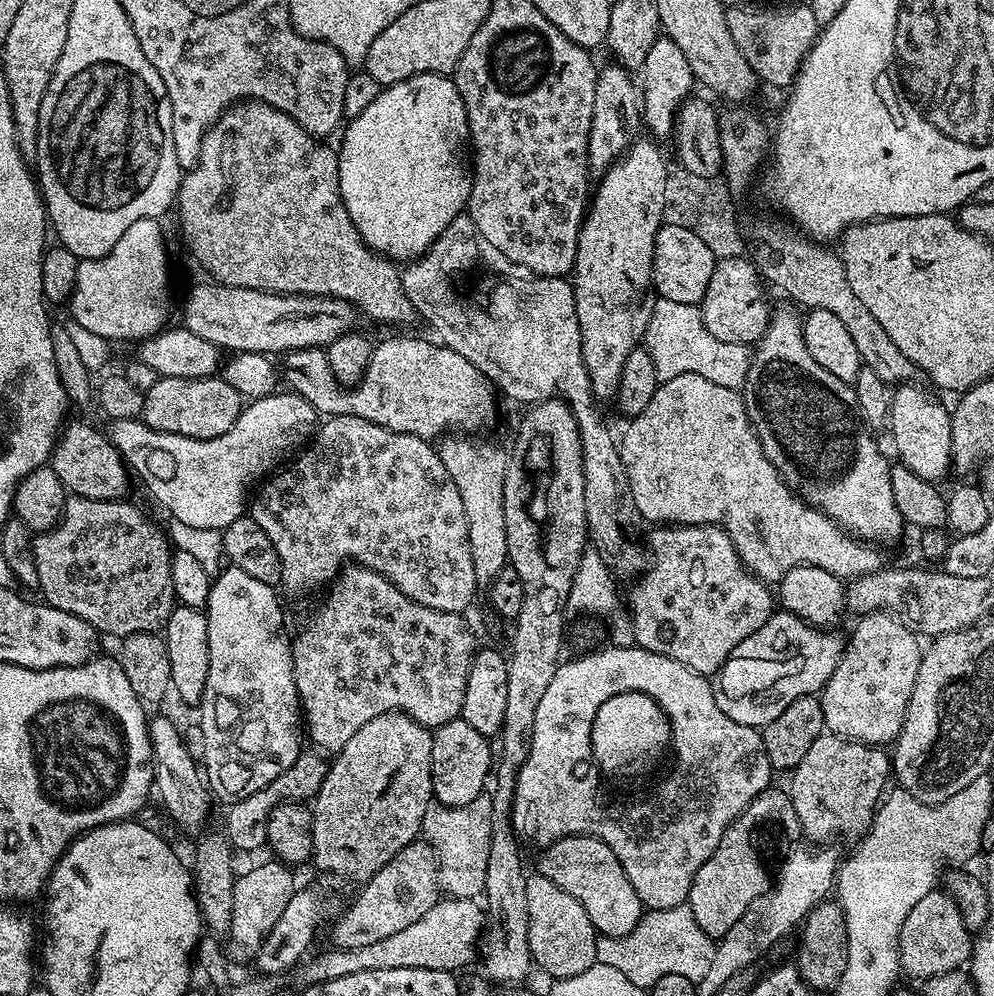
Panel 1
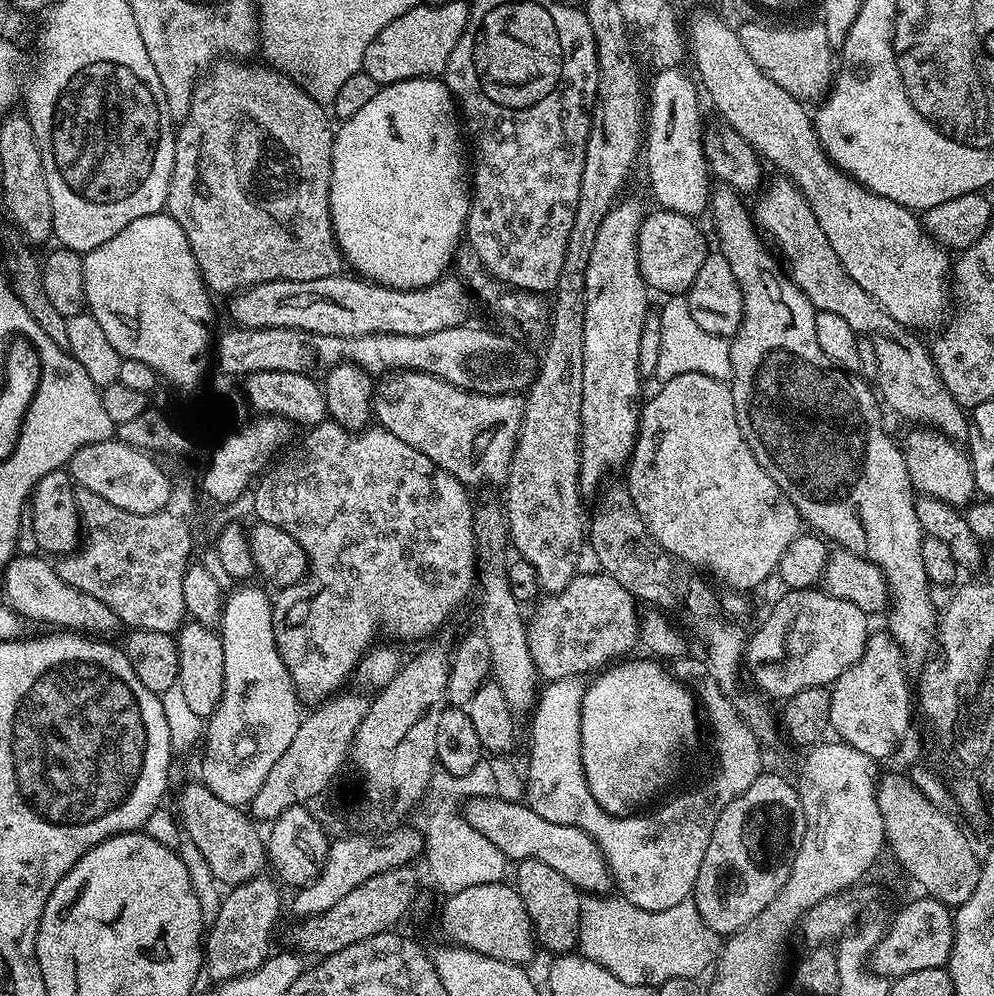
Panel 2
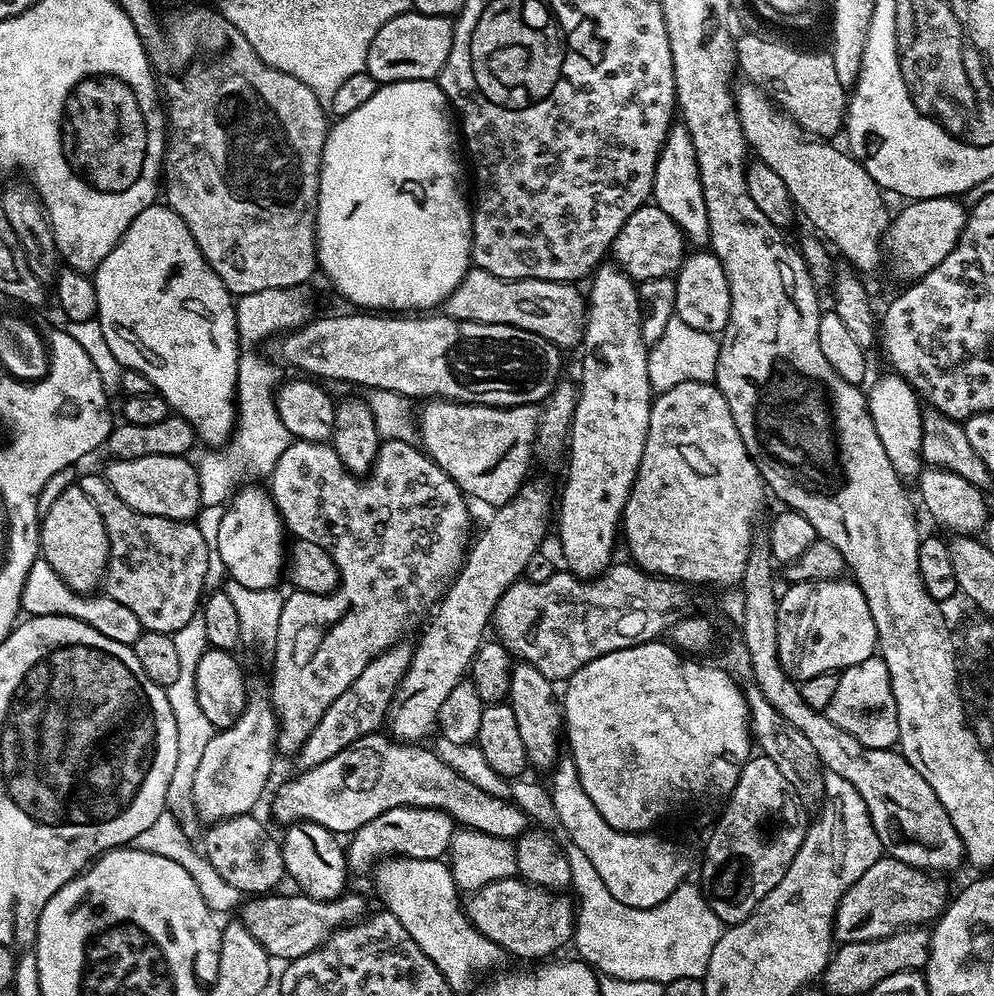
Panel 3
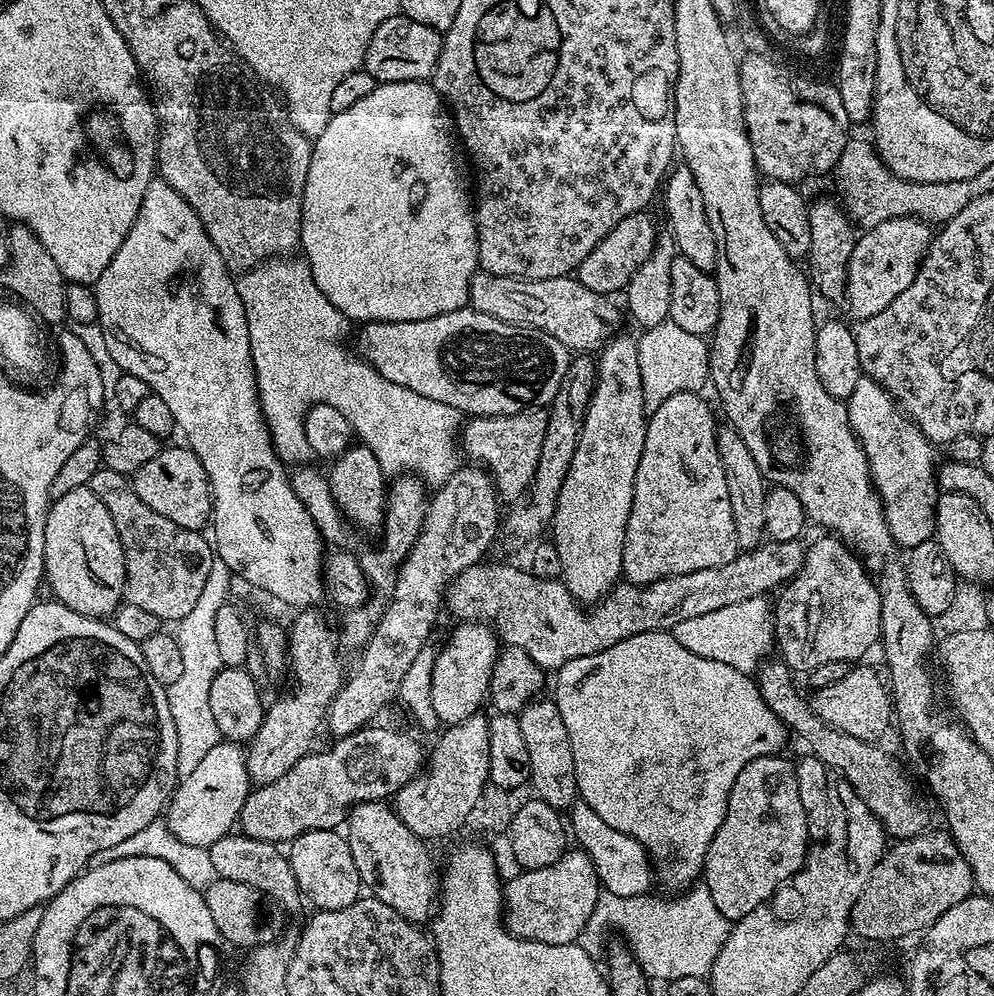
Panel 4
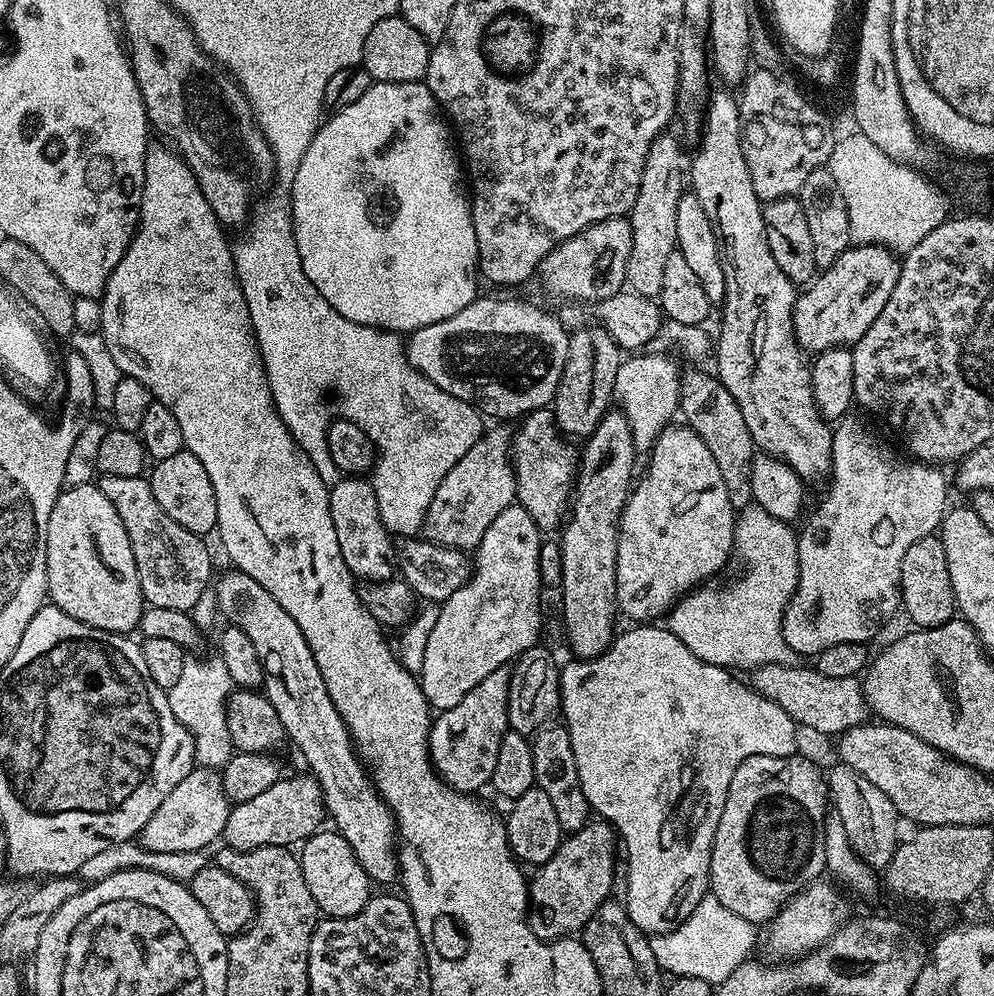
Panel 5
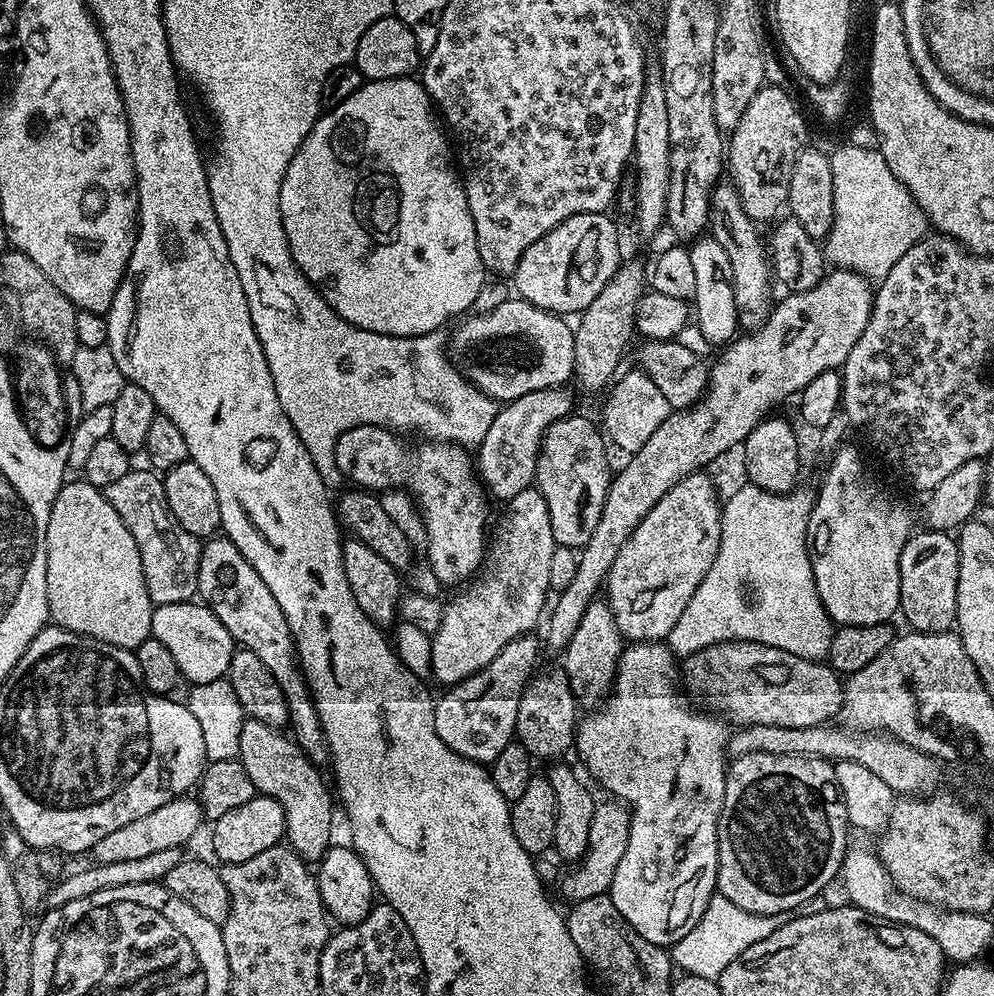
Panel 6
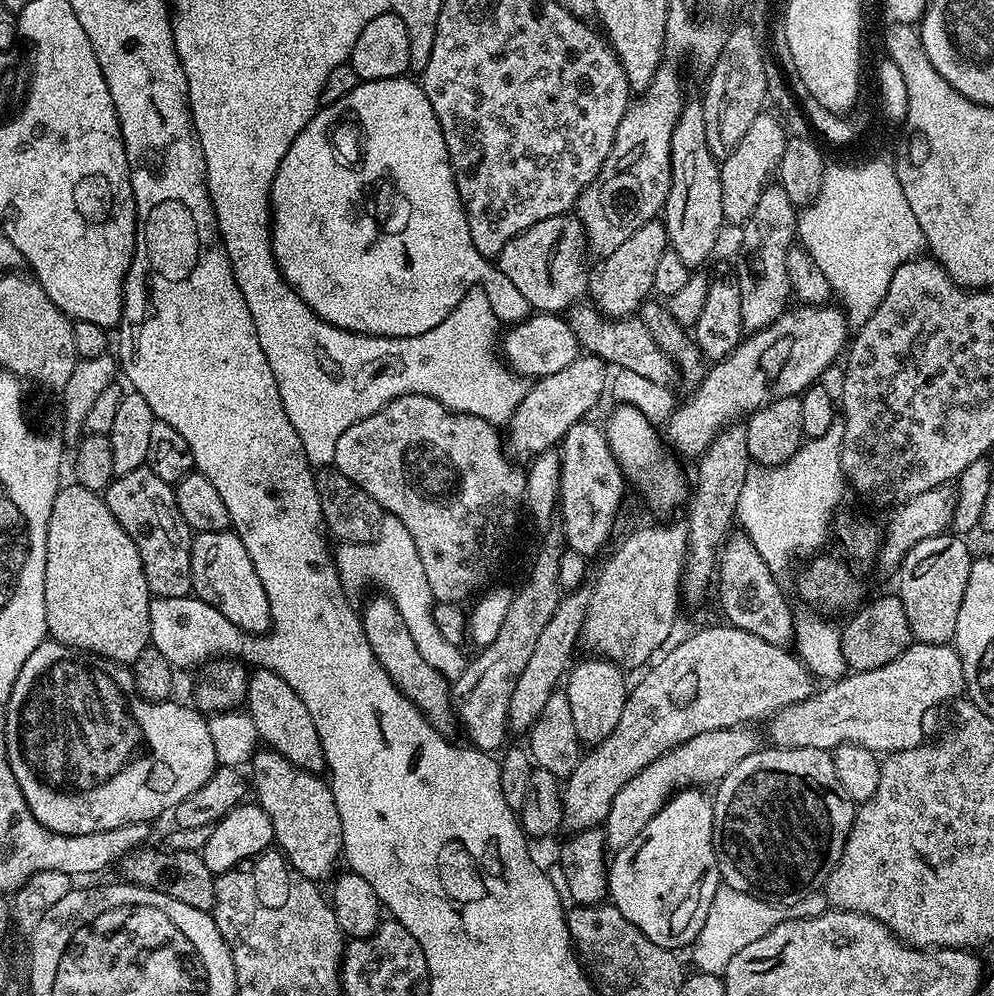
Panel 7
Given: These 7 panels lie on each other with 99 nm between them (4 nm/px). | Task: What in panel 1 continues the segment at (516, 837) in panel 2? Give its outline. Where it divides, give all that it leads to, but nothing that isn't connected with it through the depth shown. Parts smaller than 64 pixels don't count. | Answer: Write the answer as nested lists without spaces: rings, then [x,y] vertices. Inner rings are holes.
[[[562,836],[553,839],[540,856],[539,875],[550,878],[554,886],[562,886],[570,898],[578,898],[582,910],[590,918],[600,936],[628,936],[638,926],[646,909],[638,898],[618,854],[597,836]]]

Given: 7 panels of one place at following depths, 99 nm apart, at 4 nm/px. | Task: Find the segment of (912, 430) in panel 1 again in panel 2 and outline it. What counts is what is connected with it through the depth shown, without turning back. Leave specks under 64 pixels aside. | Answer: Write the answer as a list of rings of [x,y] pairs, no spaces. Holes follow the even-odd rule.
[[[930,427],[913,428],[913,432],[902,440],[906,470],[910,474],[913,489],[919,495],[933,496],[955,508],[967,509],[978,496],[969,453],[957,441],[947,440],[941,432],[936,432]]]

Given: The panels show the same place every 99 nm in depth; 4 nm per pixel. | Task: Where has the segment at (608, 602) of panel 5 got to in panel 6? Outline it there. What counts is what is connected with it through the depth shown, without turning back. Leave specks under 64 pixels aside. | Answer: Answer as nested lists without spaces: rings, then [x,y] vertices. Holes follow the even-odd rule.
[[[607,599],[592,600],[590,606],[586,606],[586,614],[582,614],[582,622],[578,622],[578,630],[574,630],[574,638],[562,649],[564,673],[568,675],[572,693],[583,707],[585,704],[585,709],[595,709],[611,692],[625,647],[626,641],[614,622]]]

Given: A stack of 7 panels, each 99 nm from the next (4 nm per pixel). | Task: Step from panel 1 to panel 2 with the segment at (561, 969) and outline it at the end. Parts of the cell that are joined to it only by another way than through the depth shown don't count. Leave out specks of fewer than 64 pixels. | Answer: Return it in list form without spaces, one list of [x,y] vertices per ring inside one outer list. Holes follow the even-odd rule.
[[[521,860],[515,865],[514,887],[522,898],[532,918],[538,944],[551,954],[568,954],[577,947],[580,939],[580,901],[582,893],[575,888],[558,870],[546,866],[546,862]]]

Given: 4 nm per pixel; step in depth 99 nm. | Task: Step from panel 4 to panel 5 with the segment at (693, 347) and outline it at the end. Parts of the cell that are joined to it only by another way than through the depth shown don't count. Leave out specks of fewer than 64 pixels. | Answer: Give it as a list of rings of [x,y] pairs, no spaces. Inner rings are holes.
[[[632,354],[621,359],[618,366],[618,374],[614,381],[613,397],[618,405],[619,411],[623,412],[624,420],[630,422],[630,434],[632,435],[632,447],[637,453],[647,453],[656,439],[660,436],[661,430],[673,423],[680,407],[680,388],[682,369],[671,360],[672,356],[665,354]]]

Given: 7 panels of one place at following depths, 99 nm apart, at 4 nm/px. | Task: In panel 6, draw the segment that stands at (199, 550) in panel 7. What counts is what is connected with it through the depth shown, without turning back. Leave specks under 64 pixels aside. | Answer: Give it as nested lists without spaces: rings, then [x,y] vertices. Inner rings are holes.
[[[208,538],[203,541],[196,590],[199,599],[219,618],[222,626],[226,626],[237,645],[258,654],[258,659],[266,665],[266,670],[274,674],[278,686],[282,686],[282,694],[288,703],[290,732],[296,743],[313,762],[327,761],[329,754],[324,742],[324,731],[316,713],[312,692],[308,689],[308,681],[296,658],[296,643],[286,622],[286,614],[282,614],[282,606],[278,606],[278,601],[274,594],[270,594],[266,582],[258,578],[254,566],[250,566],[250,562],[242,558],[234,542],[226,538]]]

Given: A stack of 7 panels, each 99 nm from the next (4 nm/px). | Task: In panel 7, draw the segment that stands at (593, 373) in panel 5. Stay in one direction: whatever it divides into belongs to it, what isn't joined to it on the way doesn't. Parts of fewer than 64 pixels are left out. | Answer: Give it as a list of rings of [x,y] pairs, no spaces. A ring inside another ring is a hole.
[[[659,219],[644,223],[630,238],[626,238],[613,254],[603,259],[604,264],[598,279],[591,281],[590,294],[593,301],[605,317],[621,319],[637,313],[643,302],[652,292],[655,268],[659,259],[668,250],[668,232]],[[648,295],[648,297],[646,297]]]

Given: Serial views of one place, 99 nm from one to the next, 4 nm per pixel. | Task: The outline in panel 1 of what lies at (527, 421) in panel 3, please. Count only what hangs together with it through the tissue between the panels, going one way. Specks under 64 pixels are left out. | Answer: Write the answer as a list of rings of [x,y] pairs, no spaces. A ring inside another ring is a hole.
[[[392,336],[377,343],[363,380],[358,386],[349,388],[337,382],[325,349],[297,348],[295,352],[287,353],[286,360],[291,391],[306,398],[306,402],[324,418],[357,416],[366,418],[366,422],[381,424],[383,428],[432,442],[453,430],[479,433],[476,431],[486,427],[496,416],[497,393],[492,381],[462,358],[462,354],[436,342]]]

